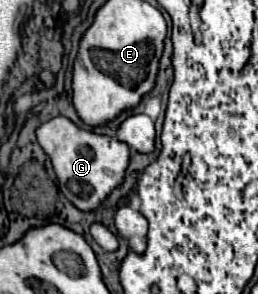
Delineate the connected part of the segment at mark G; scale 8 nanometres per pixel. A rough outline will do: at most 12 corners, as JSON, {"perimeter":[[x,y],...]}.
{"perimeter":[[64,116],[36,136],[60,192],[98,210],[124,182],[130,148]]}

